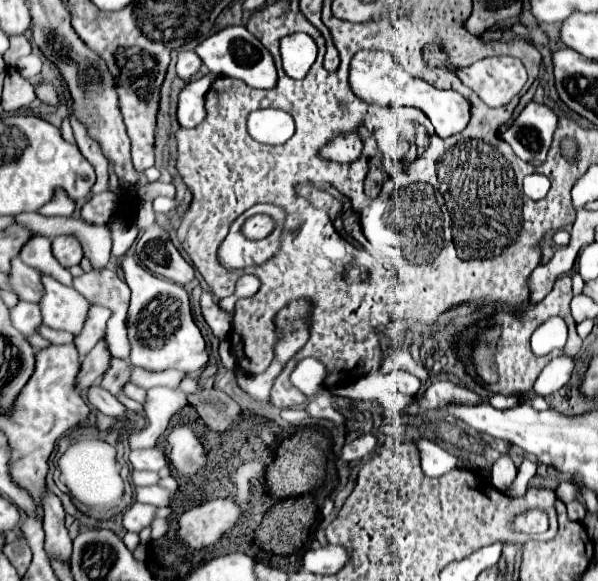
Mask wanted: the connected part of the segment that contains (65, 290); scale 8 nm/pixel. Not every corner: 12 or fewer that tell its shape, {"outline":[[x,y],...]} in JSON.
{"outline":[[44,275],[42,321],[78,335],[90,303]]}

